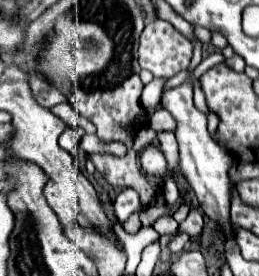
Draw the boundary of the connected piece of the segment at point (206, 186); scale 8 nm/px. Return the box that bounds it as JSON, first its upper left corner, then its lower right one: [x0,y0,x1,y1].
[162,79,234,235]

